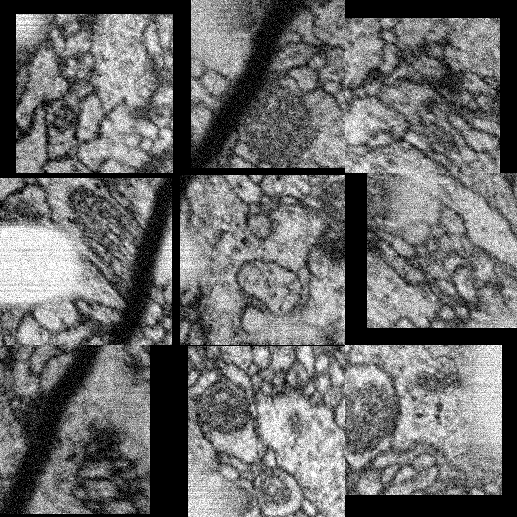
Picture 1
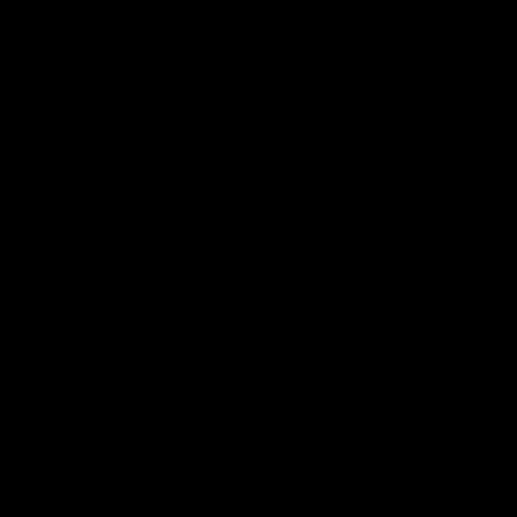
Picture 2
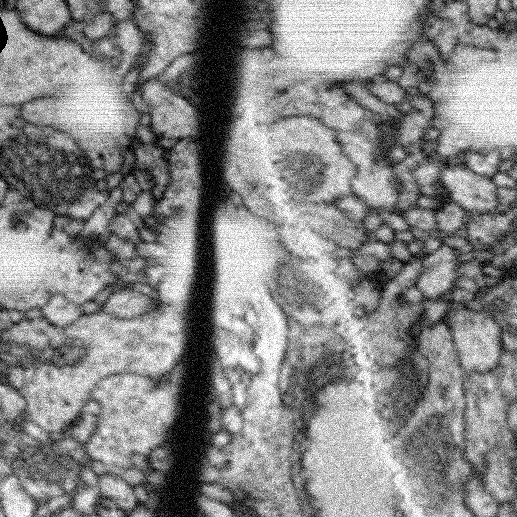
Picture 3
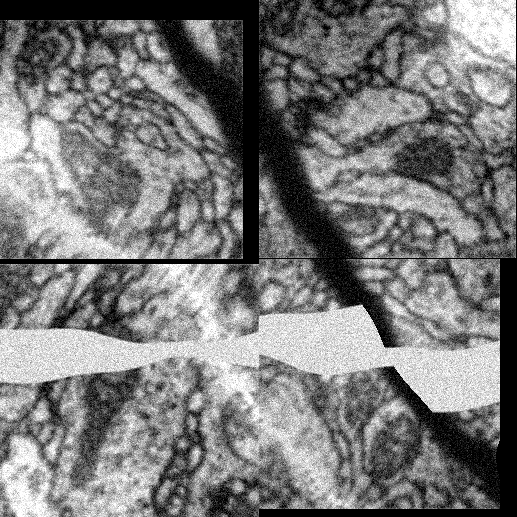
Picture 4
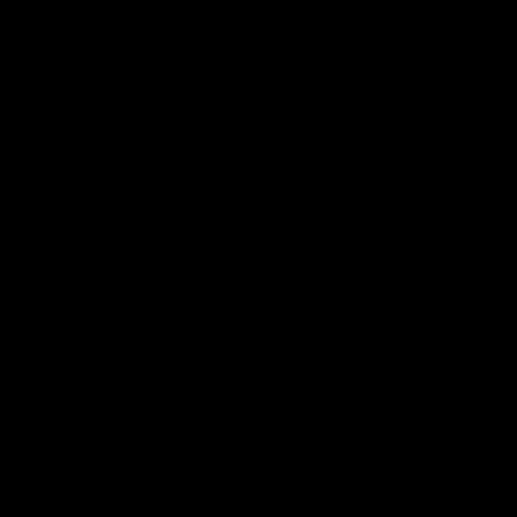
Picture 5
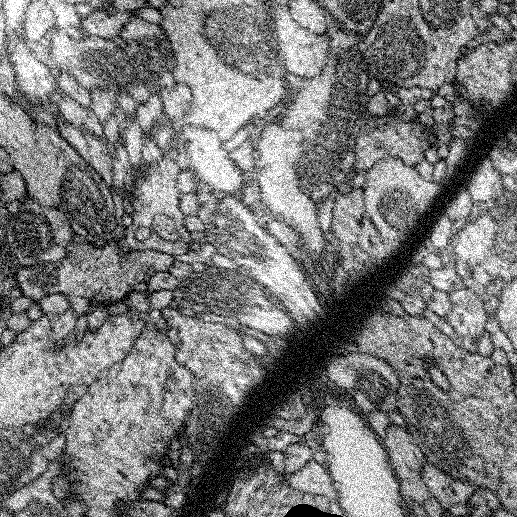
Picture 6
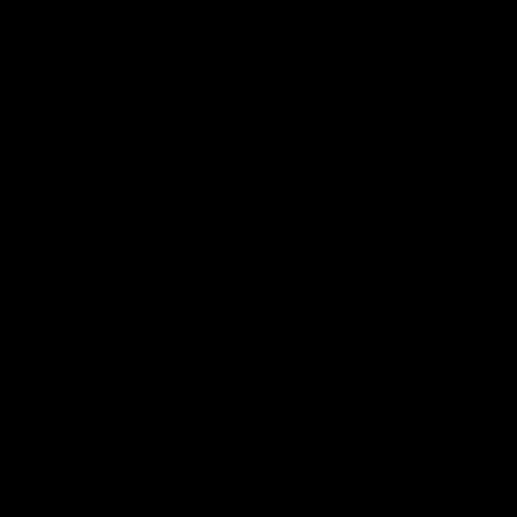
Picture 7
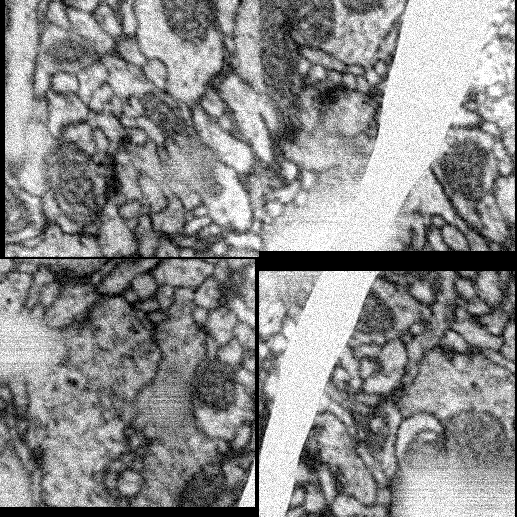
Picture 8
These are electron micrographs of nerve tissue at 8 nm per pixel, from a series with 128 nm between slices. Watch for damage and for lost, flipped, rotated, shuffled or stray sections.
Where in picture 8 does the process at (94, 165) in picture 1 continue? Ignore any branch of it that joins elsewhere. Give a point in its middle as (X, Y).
(61, 112)

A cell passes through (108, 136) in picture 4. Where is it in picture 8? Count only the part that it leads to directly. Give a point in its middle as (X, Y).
(102, 143)

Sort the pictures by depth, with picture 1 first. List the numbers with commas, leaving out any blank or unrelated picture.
1, 4, 8, 6, 3

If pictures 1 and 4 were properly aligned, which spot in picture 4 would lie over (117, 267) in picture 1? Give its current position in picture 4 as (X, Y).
(103, 216)

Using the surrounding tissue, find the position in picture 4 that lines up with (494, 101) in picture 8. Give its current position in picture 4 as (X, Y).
(440, 85)

